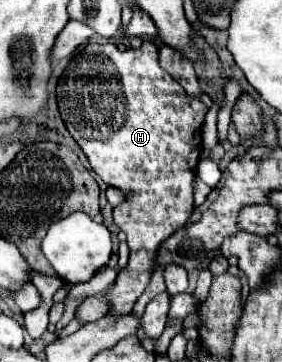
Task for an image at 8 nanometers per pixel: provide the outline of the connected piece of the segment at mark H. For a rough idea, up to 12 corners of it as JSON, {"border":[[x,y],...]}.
{"border":[[86,45],[62,119],[106,185],[132,313],[158,245],[194,211],[208,109],[158,47]]}

